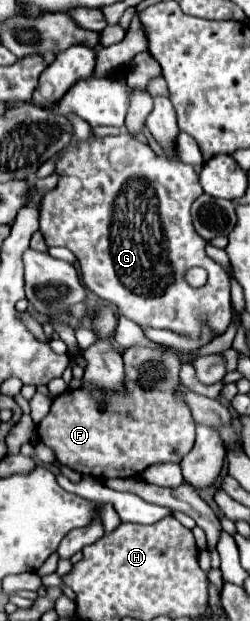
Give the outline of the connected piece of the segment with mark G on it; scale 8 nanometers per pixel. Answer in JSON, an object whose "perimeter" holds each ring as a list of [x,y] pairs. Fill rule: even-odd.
{"perimeter":[[[69,116],[69,120],[73,122],[73,144],[69,144],[65,148],[65,154],[63,158],[57,162],[57,172],[61,174],[61,182],[57,184],[55,190],[47,192],[41,200],[41,232],[45,236],[45,242],[47,246],[63,246],[63,248],[69,248],[75,258],[79,260],[81,264],[81,270],[83,270],[83,284],[87,290],[91,290],[93,294],[97,294],[101,300],[113,304],[117,308],[117,312],[133,322],[137,322],[139,326],[149,326],[149,328],[167,328],[167,330],[173,330],[173,332],[179,332],[179,334],[189,334],[191,338],[197,338],[197,330],[201,330],[203,324],[209,324],[213,326],[213,330],[217,334],[223,334],[227,330],[227,326],[231,324],[231,284],[229,284],[229,276],[227,272],[223,270],[223,266],[219,266],[215,260],[211,260],[207,254],[205,254],[205,244],[207,240],[201,238],[197,232],[195,232],[195,226],[193,226],[193,220],[191,220],[191,204],[197,196],[203,194],[203,188],[199,184],[199,176],[197,172],[193,170],[193,166],[189,164],[183,164],[179,160],[173,160],[169,156],[157,156],[147,144],[139,142],[137,138],[131,138],[127,134],[119,134],[119,136],[107,136],[107,138],[95,138],[91,134],[91,128],[85,120],[77,118],[77,116]],[[195,266],[201,266],[207,270],[207,284],[201,286],[201,288],[193,288],[187,284],[185,280],[185,272],[189,268],[195,268]]]}

